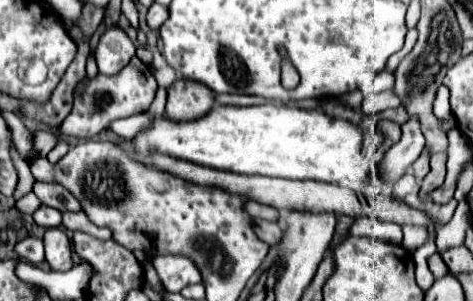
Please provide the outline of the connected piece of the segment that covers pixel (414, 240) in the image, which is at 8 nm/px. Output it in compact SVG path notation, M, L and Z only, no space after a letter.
M404 225L404 227L402 227L402 231L404 231L404 241L402 241L402 247L404 247L404 249L408 249L408 251L414 251L414 249L422 247L422 245L430 239L428 231L426 231L426 229L422 229L422 227Z

